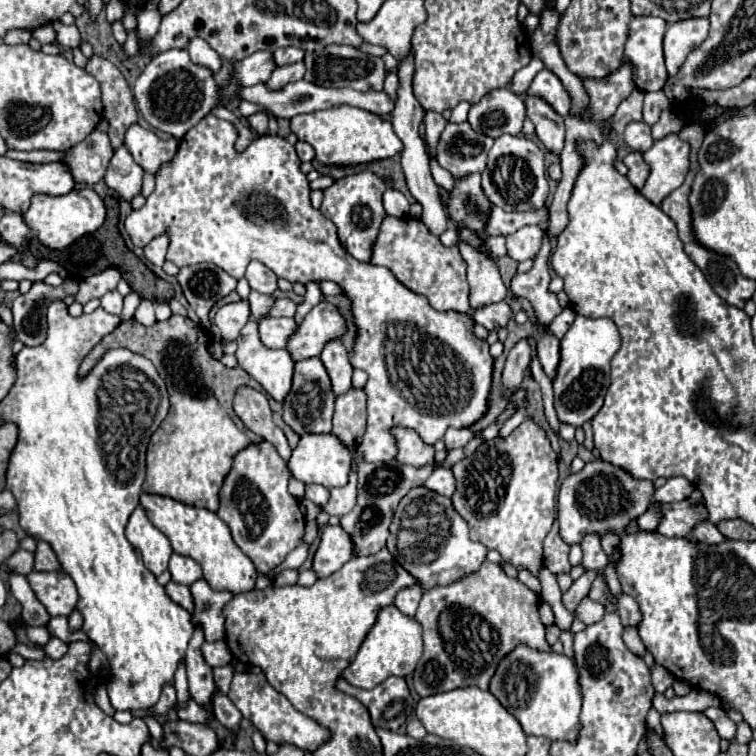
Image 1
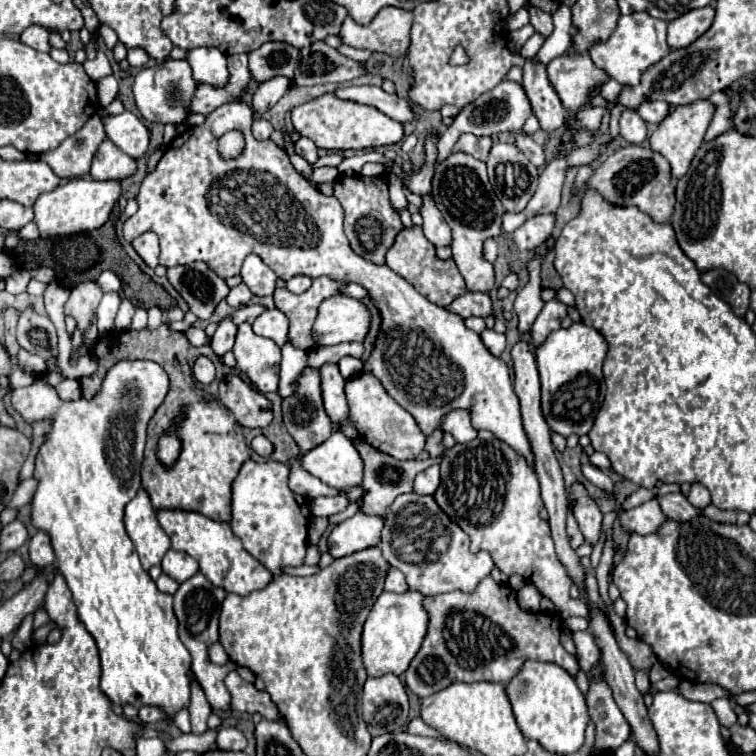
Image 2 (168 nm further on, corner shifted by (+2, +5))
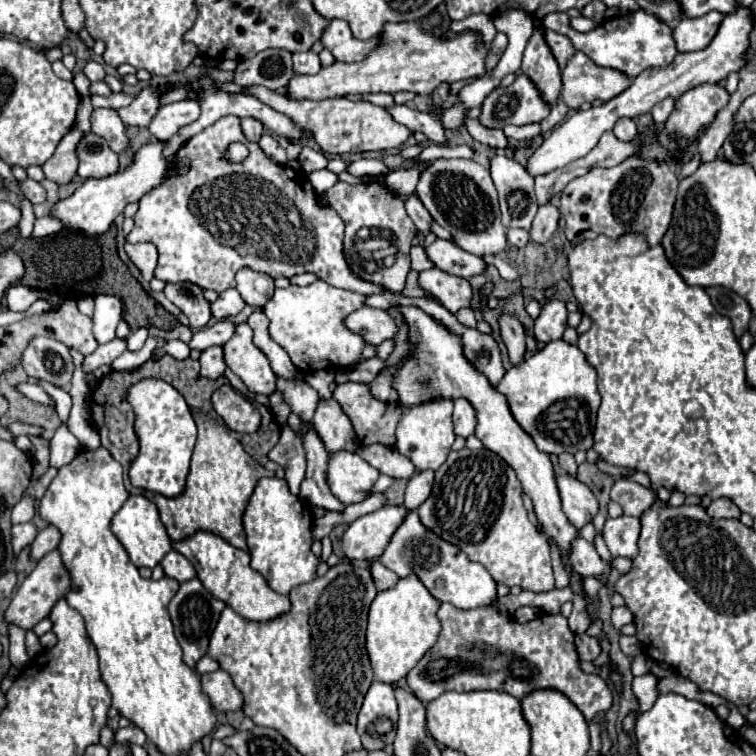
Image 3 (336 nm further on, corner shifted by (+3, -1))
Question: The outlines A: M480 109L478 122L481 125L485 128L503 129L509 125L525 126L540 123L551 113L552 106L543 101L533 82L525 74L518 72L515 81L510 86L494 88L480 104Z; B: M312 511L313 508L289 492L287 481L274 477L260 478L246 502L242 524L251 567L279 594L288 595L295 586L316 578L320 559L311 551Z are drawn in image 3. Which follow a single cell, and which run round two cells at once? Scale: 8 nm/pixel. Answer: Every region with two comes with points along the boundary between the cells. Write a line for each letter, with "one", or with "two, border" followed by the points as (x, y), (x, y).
A: one
B: one

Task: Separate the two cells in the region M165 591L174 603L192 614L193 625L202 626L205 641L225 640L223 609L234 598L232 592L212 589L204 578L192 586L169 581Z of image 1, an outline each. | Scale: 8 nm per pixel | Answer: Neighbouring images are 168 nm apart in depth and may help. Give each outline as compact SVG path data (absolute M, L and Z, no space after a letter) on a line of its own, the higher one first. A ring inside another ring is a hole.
M204 578L198 579L190 589L194 599L193 625L202 626L205 641L225 640L223 609L234 598L234 594L212 589Z
M169 581L165 585L165 591L174 603L186 609L191 614L194 612L194 599L192 598L190 586Z

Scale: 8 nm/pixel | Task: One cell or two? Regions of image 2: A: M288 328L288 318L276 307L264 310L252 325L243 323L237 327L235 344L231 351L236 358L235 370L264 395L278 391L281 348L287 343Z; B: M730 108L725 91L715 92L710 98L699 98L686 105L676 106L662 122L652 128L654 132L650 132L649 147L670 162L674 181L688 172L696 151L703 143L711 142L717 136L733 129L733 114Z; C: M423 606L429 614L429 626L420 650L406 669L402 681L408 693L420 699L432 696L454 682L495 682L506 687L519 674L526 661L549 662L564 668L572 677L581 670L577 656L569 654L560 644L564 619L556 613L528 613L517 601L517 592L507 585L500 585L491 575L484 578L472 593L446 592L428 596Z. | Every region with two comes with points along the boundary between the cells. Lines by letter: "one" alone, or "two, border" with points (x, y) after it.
A: two, border (251, 325), (252, 330), (256, 334), (271, 339), (280, 348)
B: two, border (706, 99), (715, 106), (715, 109), (705, 129), (703, 142)
C: one

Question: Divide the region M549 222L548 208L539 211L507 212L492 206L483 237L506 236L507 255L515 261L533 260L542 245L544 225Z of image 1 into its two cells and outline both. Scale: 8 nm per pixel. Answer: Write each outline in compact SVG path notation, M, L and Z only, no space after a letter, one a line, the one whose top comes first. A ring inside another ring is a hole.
M492 206L488 212L483 237L508 236L525 225L546 225L549 222L548 208L539 211L507 212L500 207Z
M525 225L506 236L507 255L515 261L533 260L542 245L544 225Z

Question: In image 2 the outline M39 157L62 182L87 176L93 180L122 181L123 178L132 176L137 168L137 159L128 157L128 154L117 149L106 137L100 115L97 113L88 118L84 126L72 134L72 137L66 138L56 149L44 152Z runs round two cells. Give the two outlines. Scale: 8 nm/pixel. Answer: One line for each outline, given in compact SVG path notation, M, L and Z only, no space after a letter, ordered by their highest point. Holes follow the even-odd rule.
M96 113L72 137L66 138L56 149L44 152L39 157L62 182L87 177L93 155L105 139L104 126L100 115Z
M106 137L93 155L88 176L93 180L122 181L132 176L136 168L137 159L128 157Z

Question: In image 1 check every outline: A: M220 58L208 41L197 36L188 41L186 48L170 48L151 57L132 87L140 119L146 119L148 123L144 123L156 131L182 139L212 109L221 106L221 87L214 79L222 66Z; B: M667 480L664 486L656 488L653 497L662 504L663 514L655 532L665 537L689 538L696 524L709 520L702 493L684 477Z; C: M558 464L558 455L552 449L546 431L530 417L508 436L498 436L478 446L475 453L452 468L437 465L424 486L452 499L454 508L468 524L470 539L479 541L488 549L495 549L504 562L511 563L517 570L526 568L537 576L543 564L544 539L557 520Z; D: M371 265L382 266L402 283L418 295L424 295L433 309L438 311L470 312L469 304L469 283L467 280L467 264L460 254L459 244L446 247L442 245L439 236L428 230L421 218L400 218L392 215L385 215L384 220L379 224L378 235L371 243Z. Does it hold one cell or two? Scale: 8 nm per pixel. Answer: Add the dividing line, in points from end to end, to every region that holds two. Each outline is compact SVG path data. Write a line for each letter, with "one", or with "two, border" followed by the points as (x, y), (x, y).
A: two, border (185, 48), (193, 62), (206, 66), (213, 74)
B: two, border (695, 490), (682, 500), (662, 504)
C: two, border (451, 468), (455, 478), (455, 490), (451, 498)
D: one

